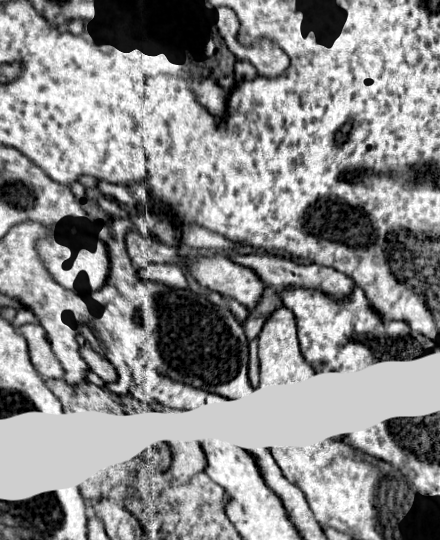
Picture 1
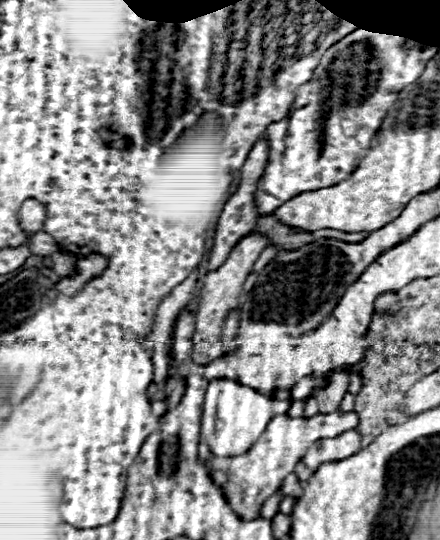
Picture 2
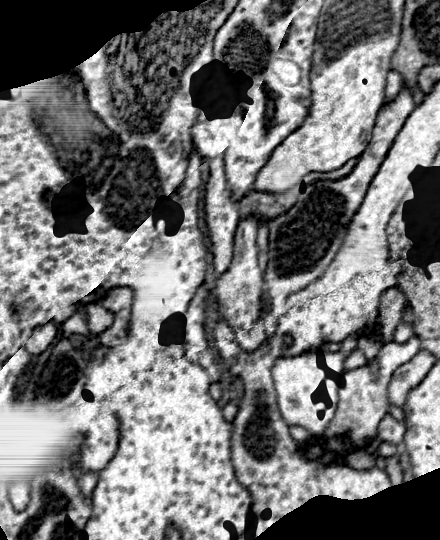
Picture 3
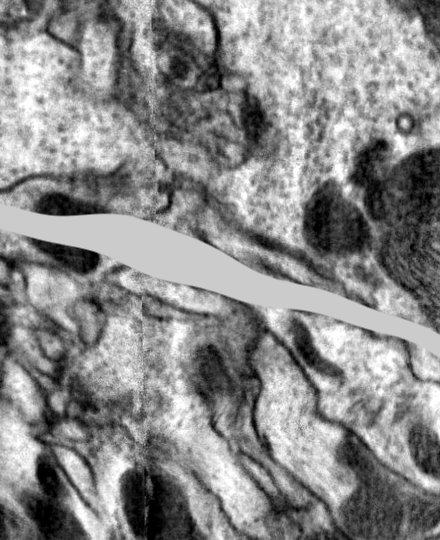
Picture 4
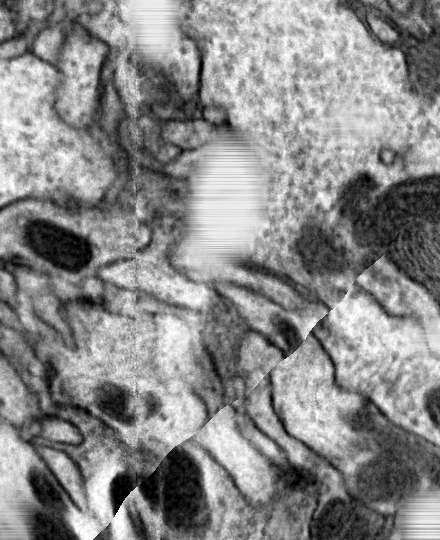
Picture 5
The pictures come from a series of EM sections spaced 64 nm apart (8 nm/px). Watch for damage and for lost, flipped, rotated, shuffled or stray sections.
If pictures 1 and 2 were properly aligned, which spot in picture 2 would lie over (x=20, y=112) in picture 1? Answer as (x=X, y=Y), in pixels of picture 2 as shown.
(x=91, y=462)

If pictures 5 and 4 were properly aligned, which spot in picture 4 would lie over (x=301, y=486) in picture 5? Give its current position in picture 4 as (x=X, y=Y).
(x=286, y=511)

